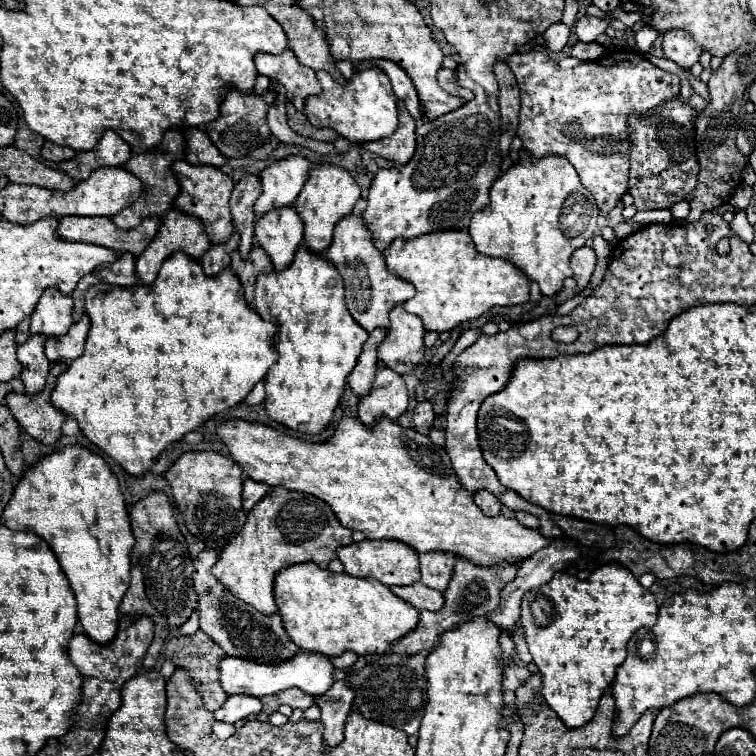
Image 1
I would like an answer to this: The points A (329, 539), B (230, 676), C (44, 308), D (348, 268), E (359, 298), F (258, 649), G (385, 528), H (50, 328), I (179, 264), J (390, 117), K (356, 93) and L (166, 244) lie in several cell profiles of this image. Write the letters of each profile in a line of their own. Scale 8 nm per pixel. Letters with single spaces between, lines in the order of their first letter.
A
B
C H
D E
F
G
I
J K
L

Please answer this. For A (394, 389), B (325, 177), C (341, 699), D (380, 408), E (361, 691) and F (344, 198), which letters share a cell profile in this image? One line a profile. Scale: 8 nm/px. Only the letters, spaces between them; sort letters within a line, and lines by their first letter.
A D
B F
C
E

